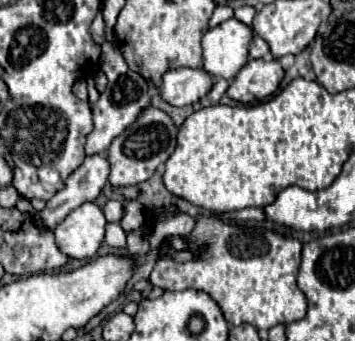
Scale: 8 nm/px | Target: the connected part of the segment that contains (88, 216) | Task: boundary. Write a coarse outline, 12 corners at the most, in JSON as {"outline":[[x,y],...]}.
{"outline":[[94,202],[54,228],[60,252],[96,256],[106,216]]}

